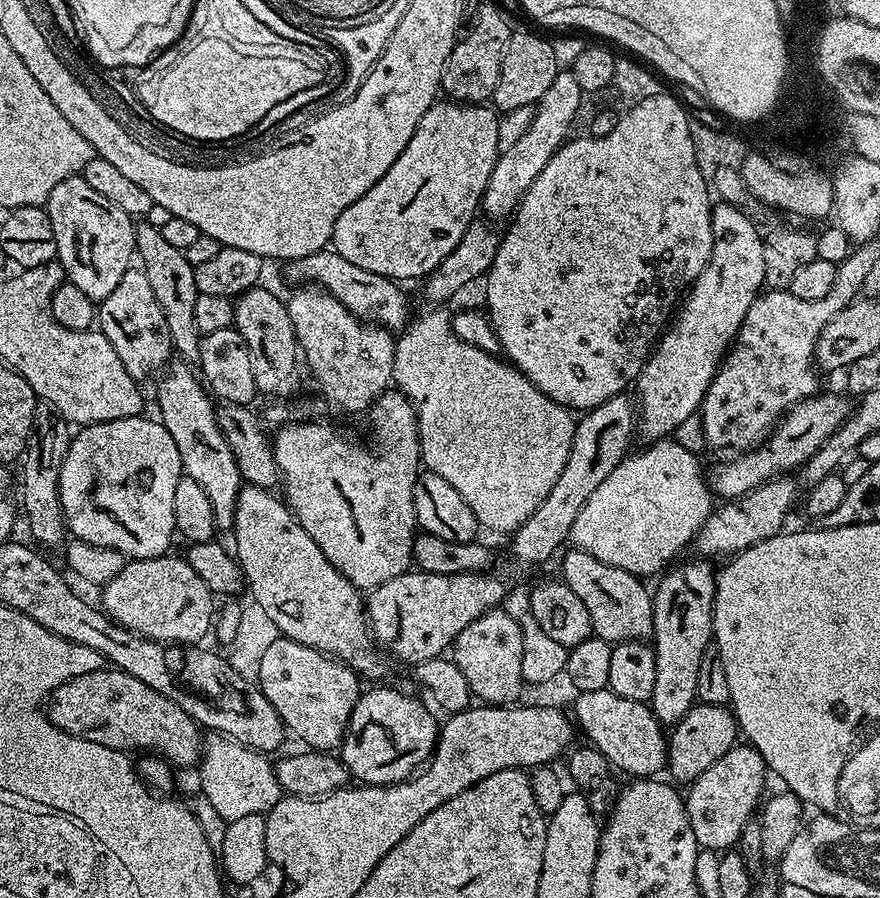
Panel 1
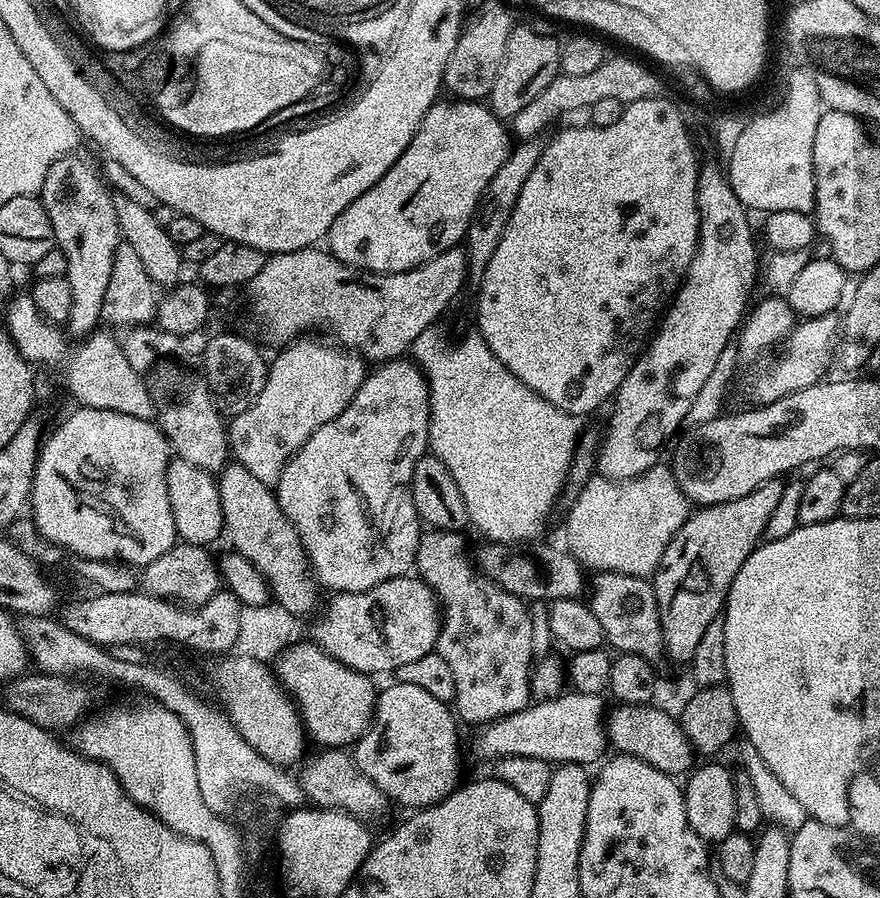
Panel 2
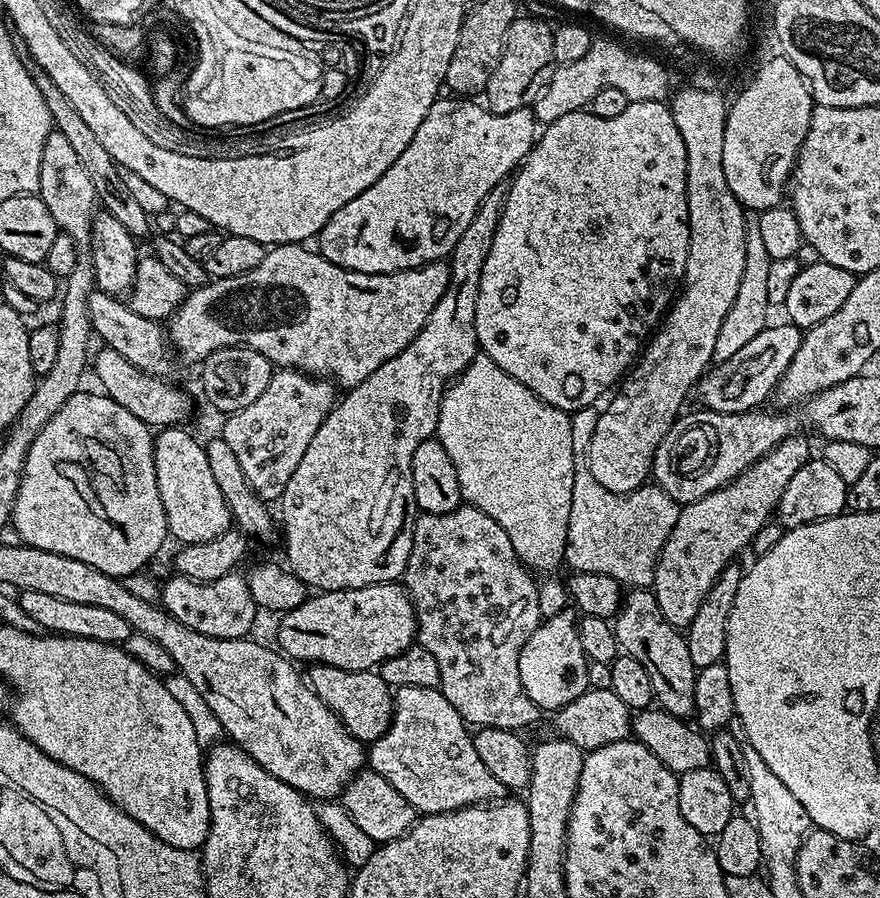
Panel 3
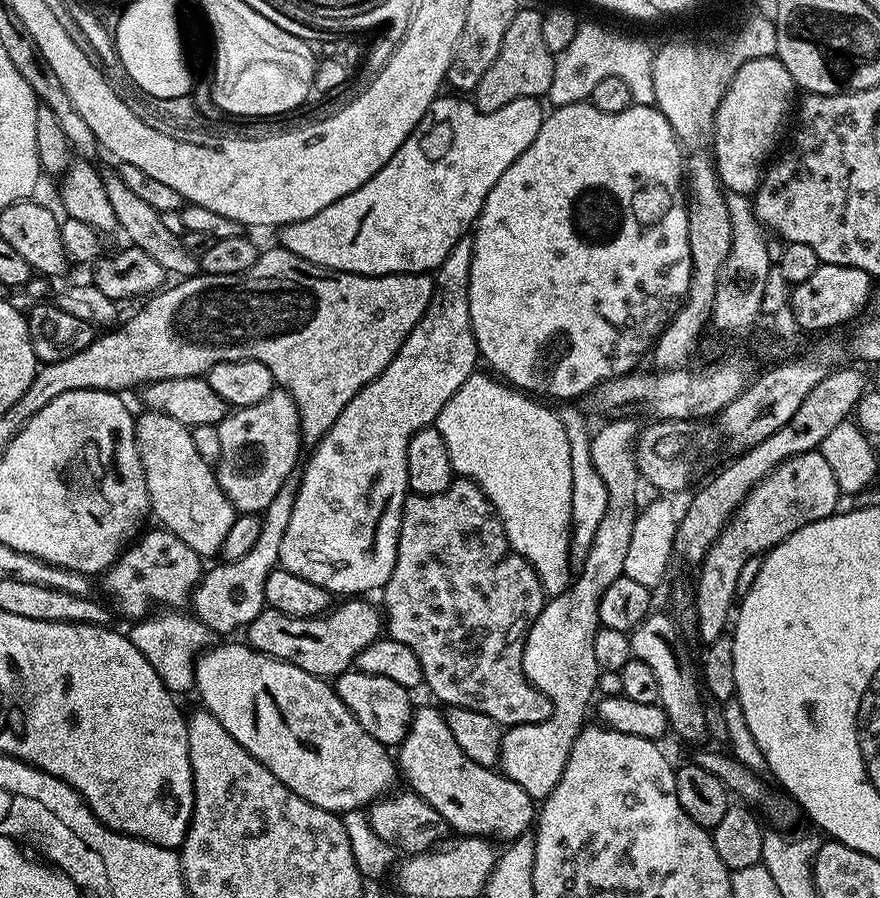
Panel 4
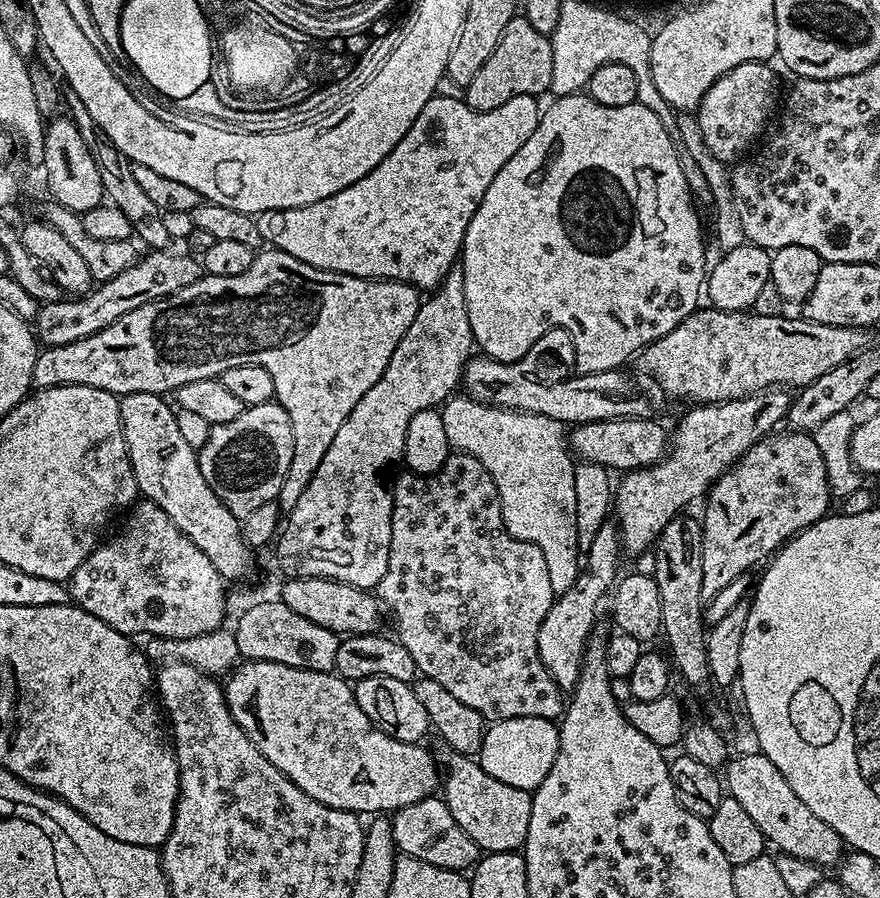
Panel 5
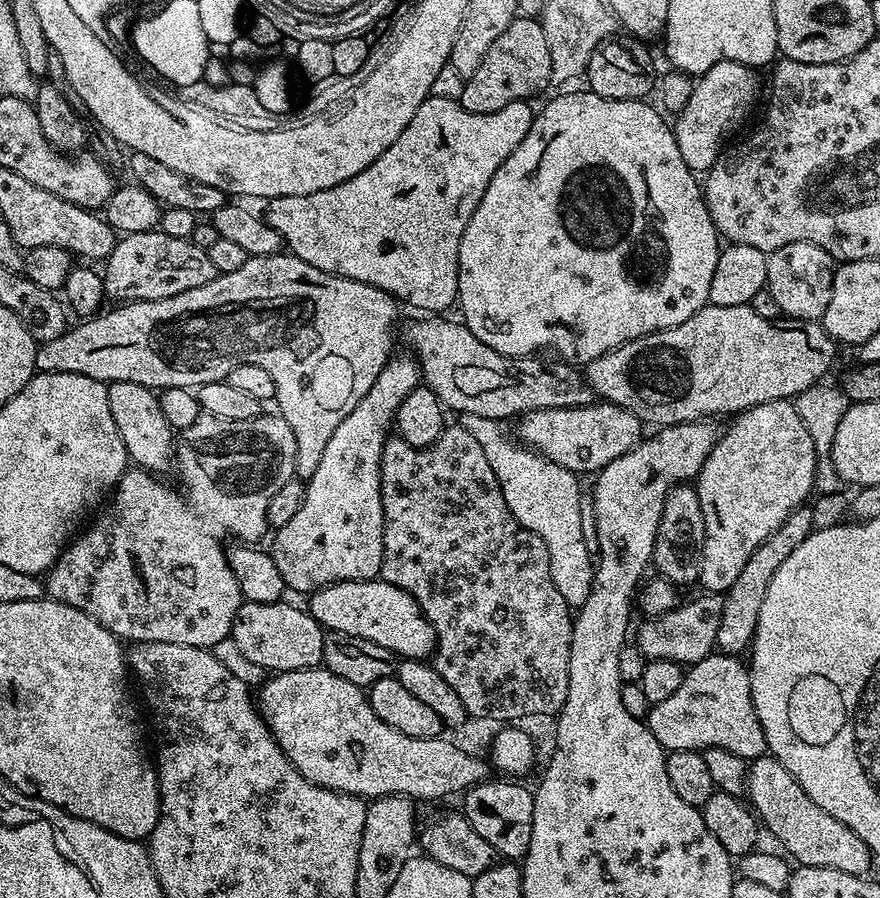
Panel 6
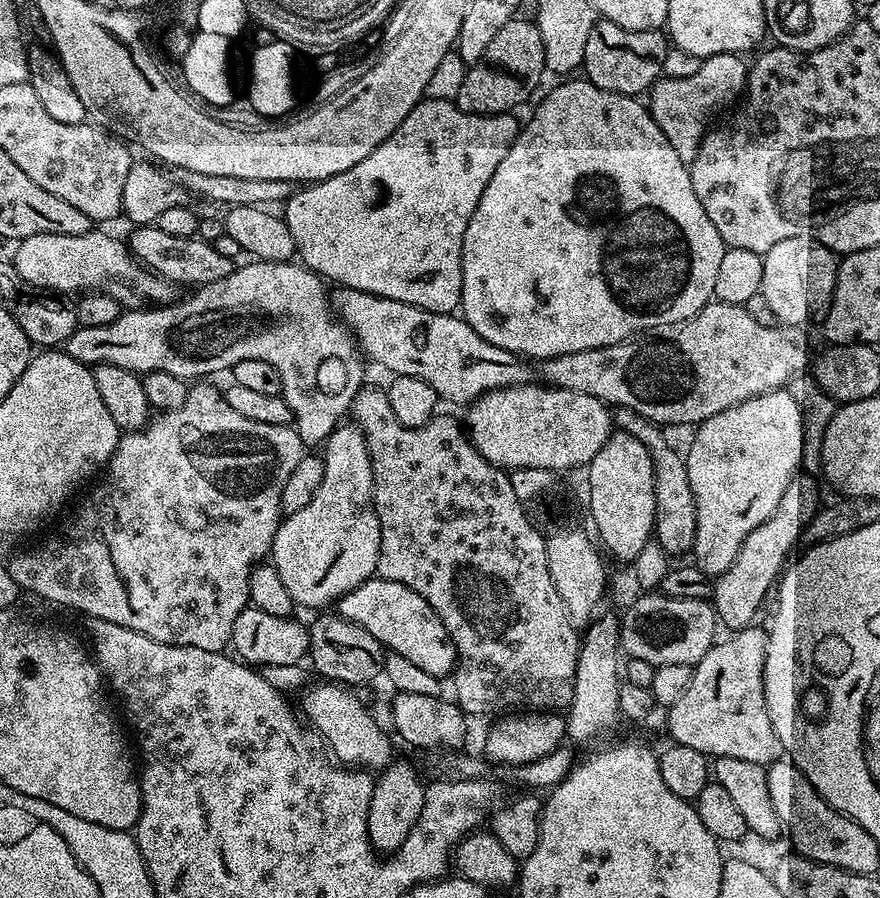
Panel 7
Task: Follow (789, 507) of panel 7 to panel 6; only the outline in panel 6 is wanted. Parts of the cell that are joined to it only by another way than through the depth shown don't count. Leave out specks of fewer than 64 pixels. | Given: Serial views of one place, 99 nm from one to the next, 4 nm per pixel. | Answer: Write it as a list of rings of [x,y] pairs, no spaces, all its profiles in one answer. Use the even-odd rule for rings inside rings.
[[[808,506],[795,508],[783,526],[773,536],[766,538],[766,542],[762,542],[762,546],[758,546],[754,554],[750,554],[750,562],[742,566],[742,574],[738,574],[735,582],[728,587],[723,597],[724,605],[715,645],[721,653],[740,656],[749,651],[751,642],[756,637],[758,614],[762,614],[762,602],[766,602],[766,590],[770,590],[770,582],[778,566],[782,566],[782,562],[786,562],[786,558],[790,558],[790,554],[794,554],[794,550],[802,546],[802,542],[806,542],[806,538],[814,530],[810,509]]]

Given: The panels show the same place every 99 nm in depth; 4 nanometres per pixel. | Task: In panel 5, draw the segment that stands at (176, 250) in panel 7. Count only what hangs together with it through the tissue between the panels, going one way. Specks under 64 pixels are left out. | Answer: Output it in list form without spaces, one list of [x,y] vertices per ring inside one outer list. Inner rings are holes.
[[[152,250],[148,255],[139,257],[135,263],[110,280],[99,283],[91,292],[84,297],[65,298],[56,303],[41,305],[37,309],[34,321],[34,332],[37,341],[43,347],[52,347],[54,345],[69,345],[70,342],[80,341],[82,338],[89,337],[90,334],[97,333],[98,330],[110,326],[112,321],[117,321],[130,310],[137,309],[138,306],[149,304],[152,301],[160,300],[163,297],[173,296],[178,290],[185,289],[186,286],[193,285],[203,276],[203,265],[199,259],[196,259],[189,253],[182,252],[178,254],[173,250]]]

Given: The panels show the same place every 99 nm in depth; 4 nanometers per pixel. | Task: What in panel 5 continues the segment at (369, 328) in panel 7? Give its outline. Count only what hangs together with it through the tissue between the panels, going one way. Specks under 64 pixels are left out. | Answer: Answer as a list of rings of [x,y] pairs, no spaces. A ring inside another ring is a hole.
[[[552,328],[520,360],[498,362],[483,354],[469,359],[464,365],[462,388],[483,404],[542,414],[565,426],[653,415],[651,398],[627,376],[627,371],[574,374],[575,367],[576,351],[571,334],[564,328]]]

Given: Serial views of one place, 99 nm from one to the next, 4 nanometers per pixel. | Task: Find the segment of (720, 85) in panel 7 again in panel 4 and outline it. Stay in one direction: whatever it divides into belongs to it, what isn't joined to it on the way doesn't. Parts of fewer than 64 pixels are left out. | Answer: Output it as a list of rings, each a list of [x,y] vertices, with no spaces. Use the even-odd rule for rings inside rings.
[[[775,56],[754,58],[743,64],[738,74],[734,74],[716,111],[712,135],[716,173],[727,191],[755,193],[756,187],[764,179],[770,157],[777,151],[776,139],[784,128],[784,119],[787,116],[789,119],[793,107],[792,92],[794,85],[790,70],[786,70],[786,66],[782,66]]]

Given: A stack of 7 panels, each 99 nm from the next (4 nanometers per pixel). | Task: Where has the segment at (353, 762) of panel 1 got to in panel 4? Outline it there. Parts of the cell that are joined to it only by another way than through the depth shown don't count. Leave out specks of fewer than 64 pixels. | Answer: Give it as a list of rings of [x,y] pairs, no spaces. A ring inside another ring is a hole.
[[[417,707],[412,713],[408,733],[398,745],[398,772],[402,780],[408,783],[405,785],[432,806],[440,815],[441,821],[448,828],[452,827],[456,834],[485,838],[497,836],[498,839],[504,840],[503,842],[518,839],[521,833],[533,827],[534,817],[538,812],[537,805],[526,794],[526,790],[522,790],[518,782],[505,776],[503,771],[478,766],[478,762],[466,758],[466,754],[462,754],[462,746],[458,746],[458,742],[454,742],[454,734],[450,734],[445,713],[439,707],[436,708]]]

